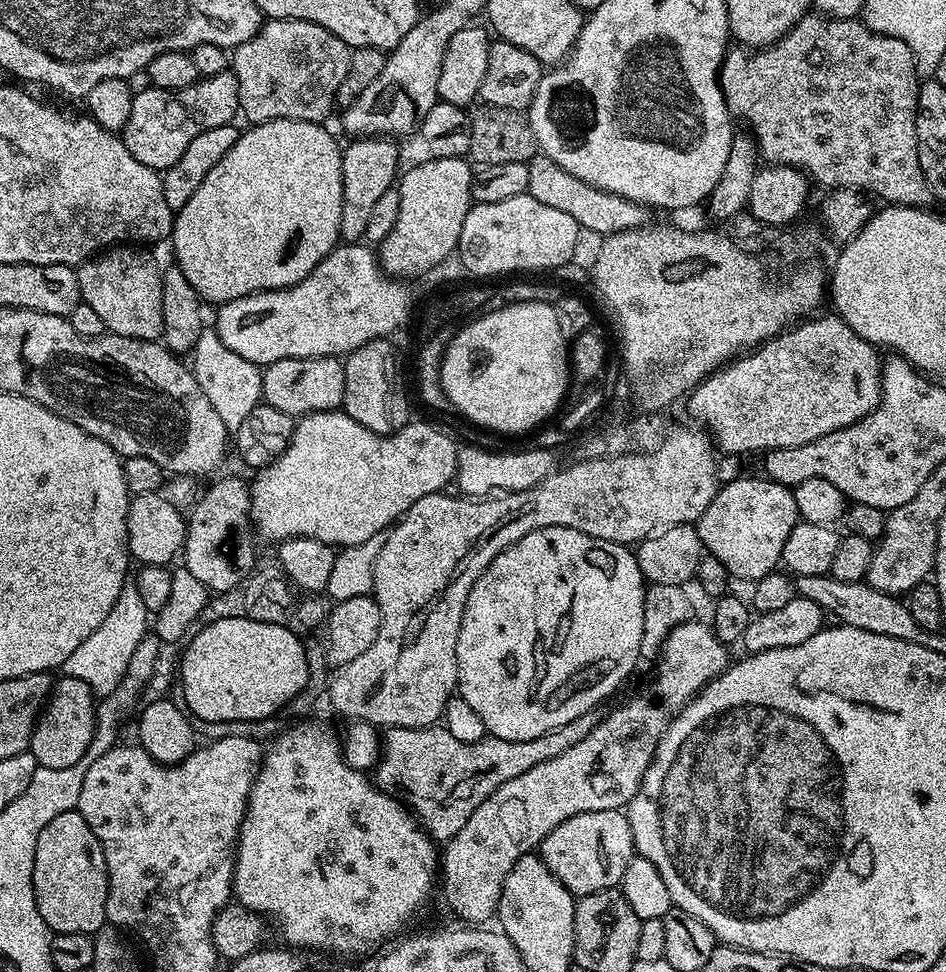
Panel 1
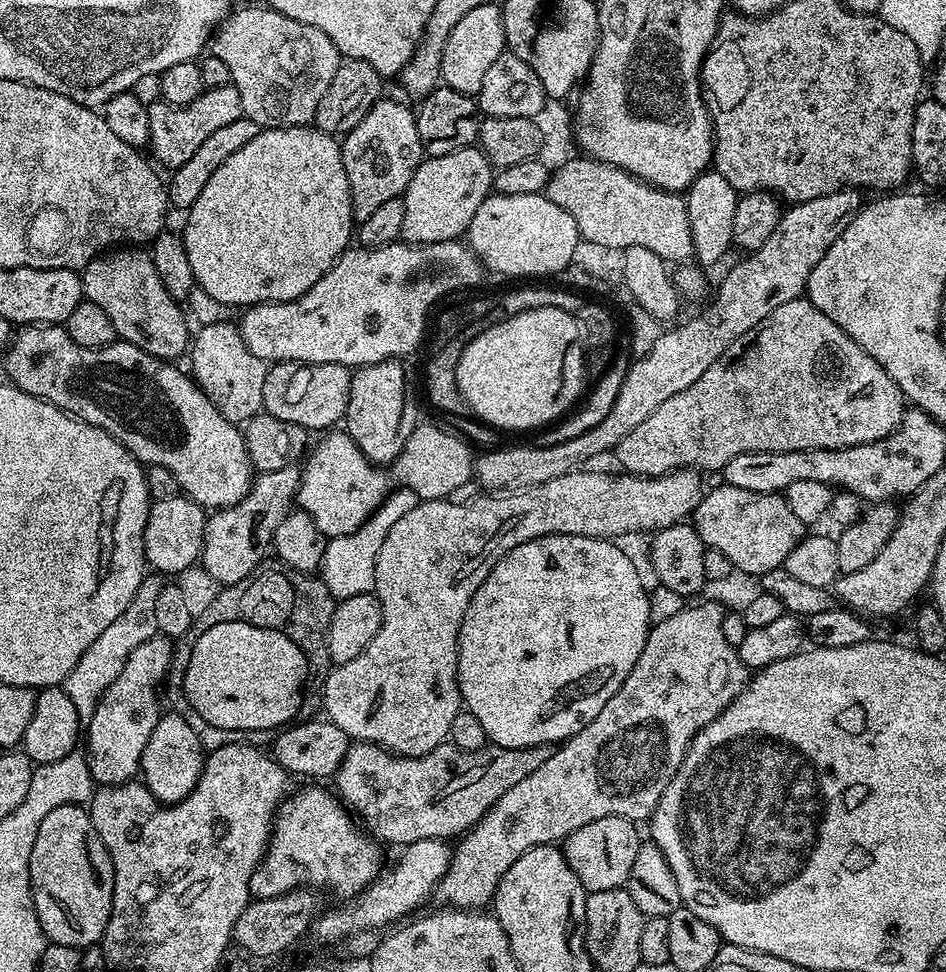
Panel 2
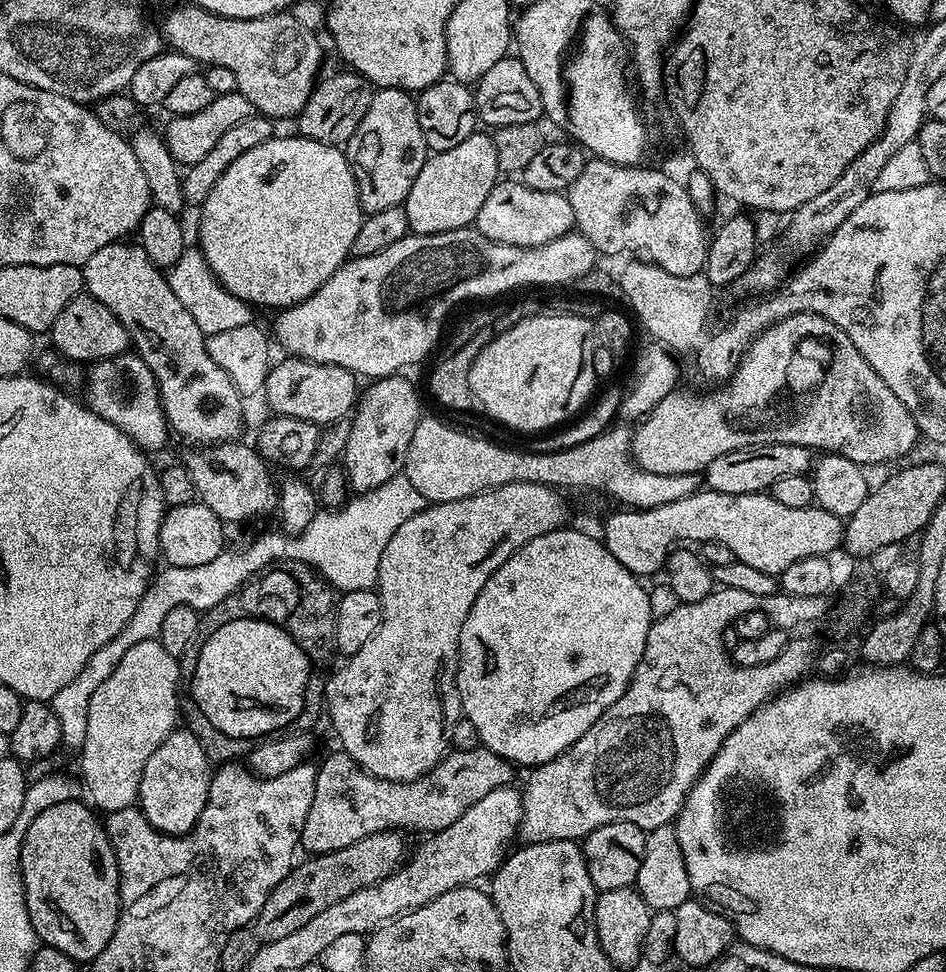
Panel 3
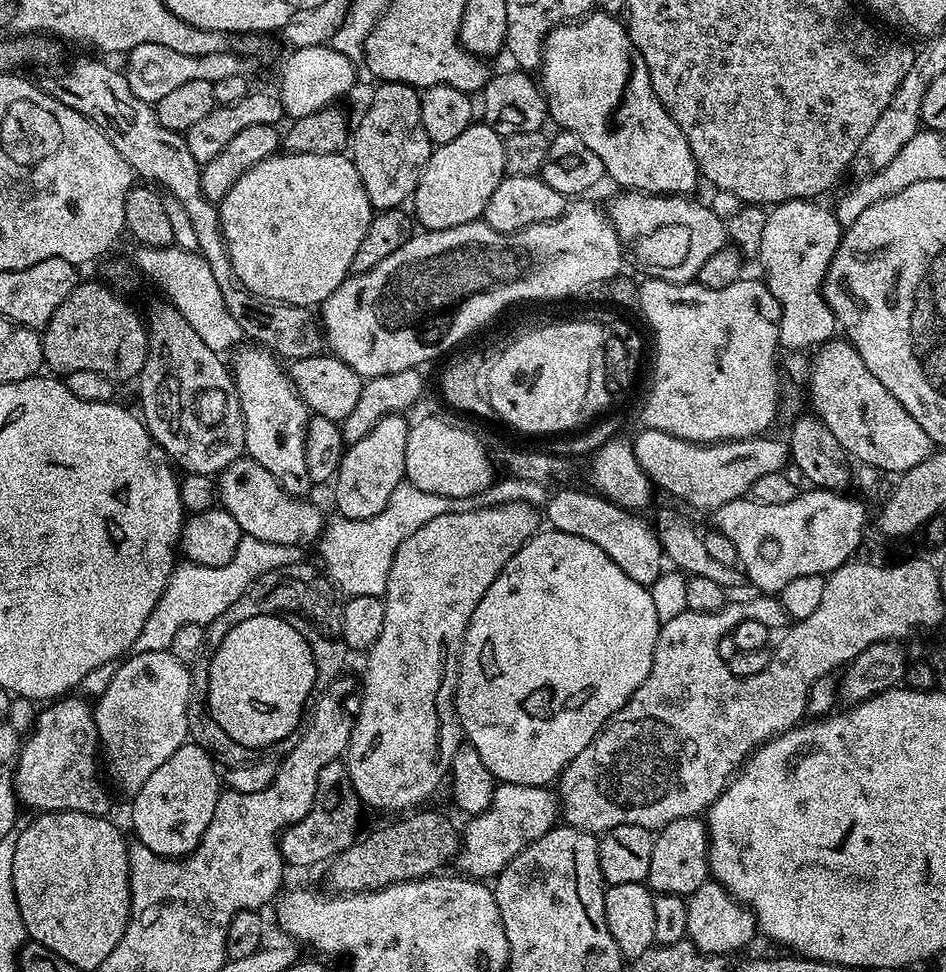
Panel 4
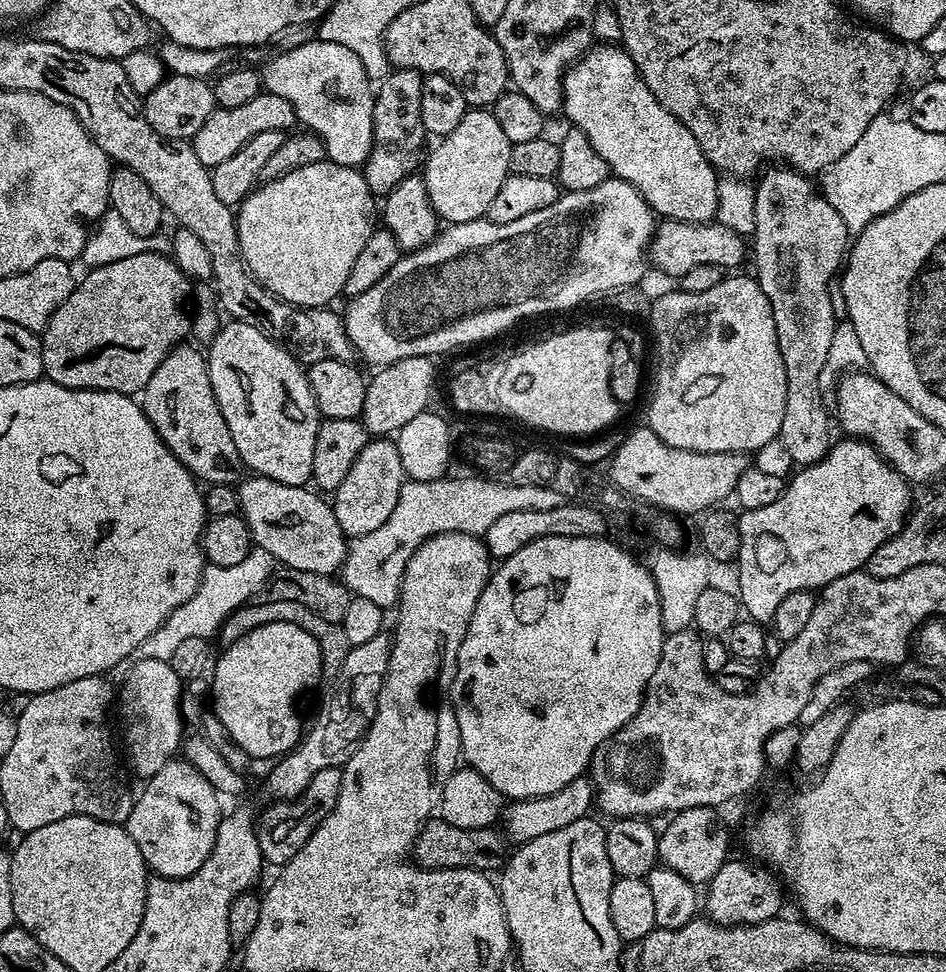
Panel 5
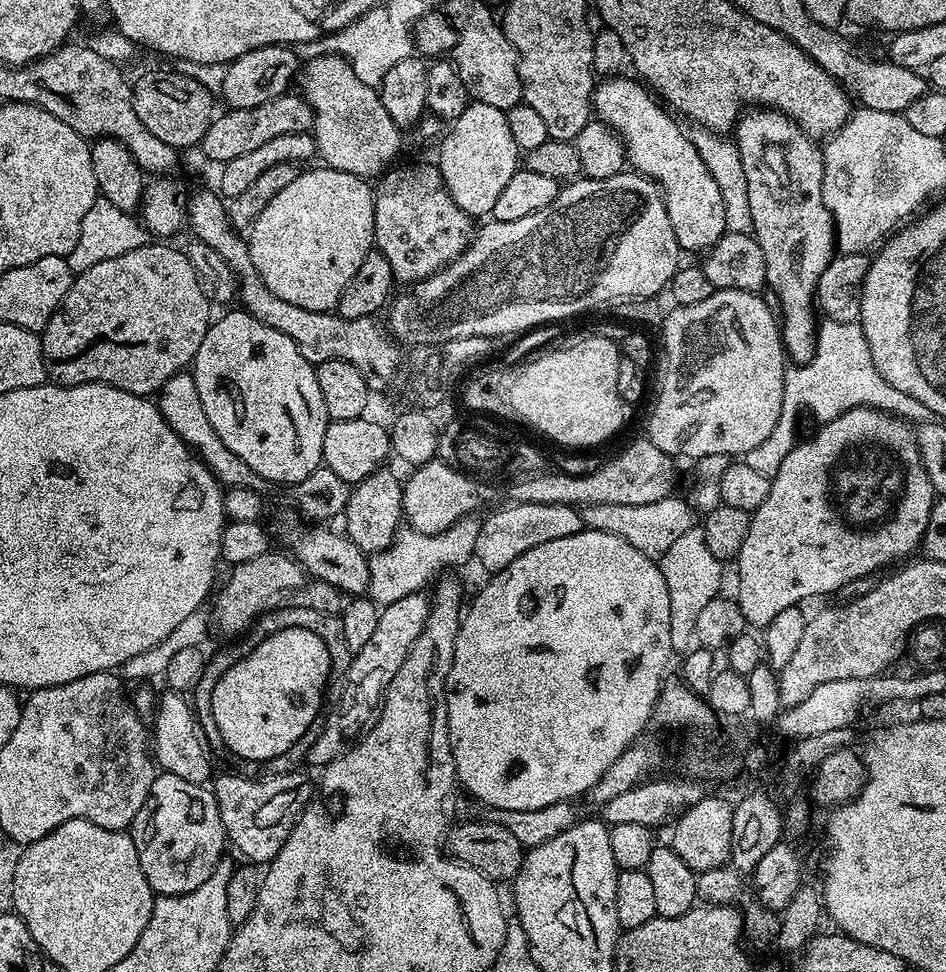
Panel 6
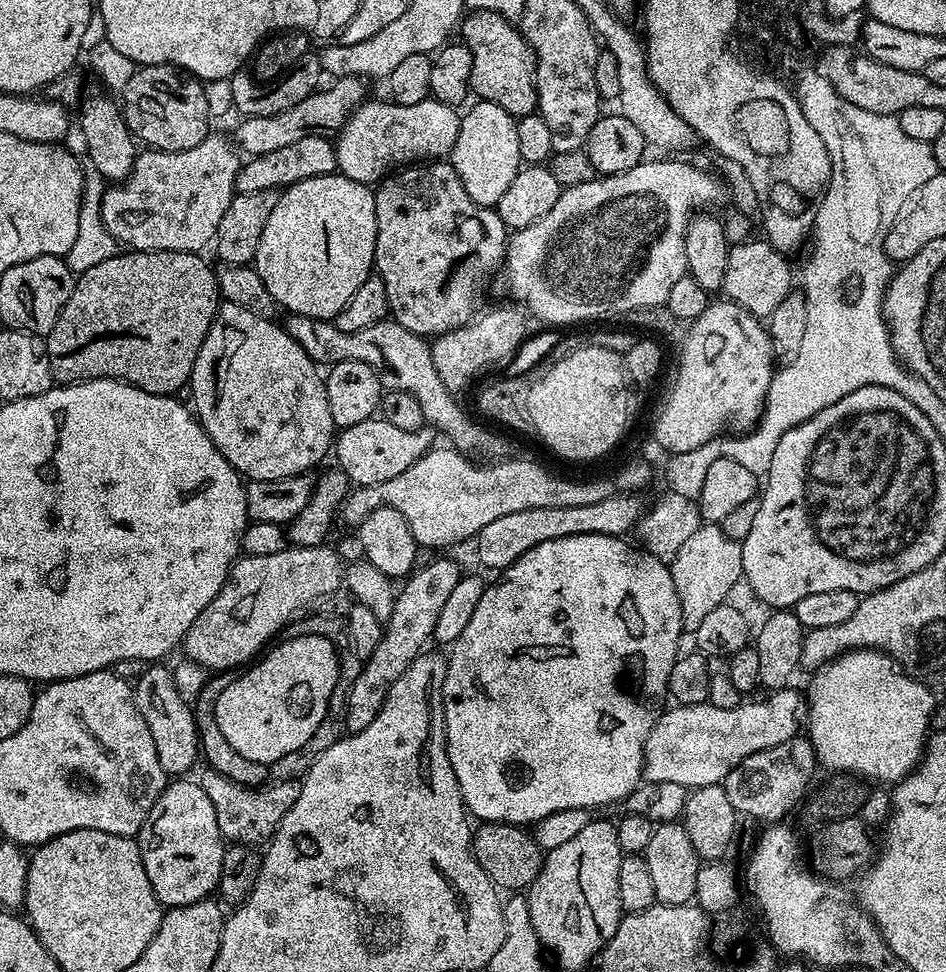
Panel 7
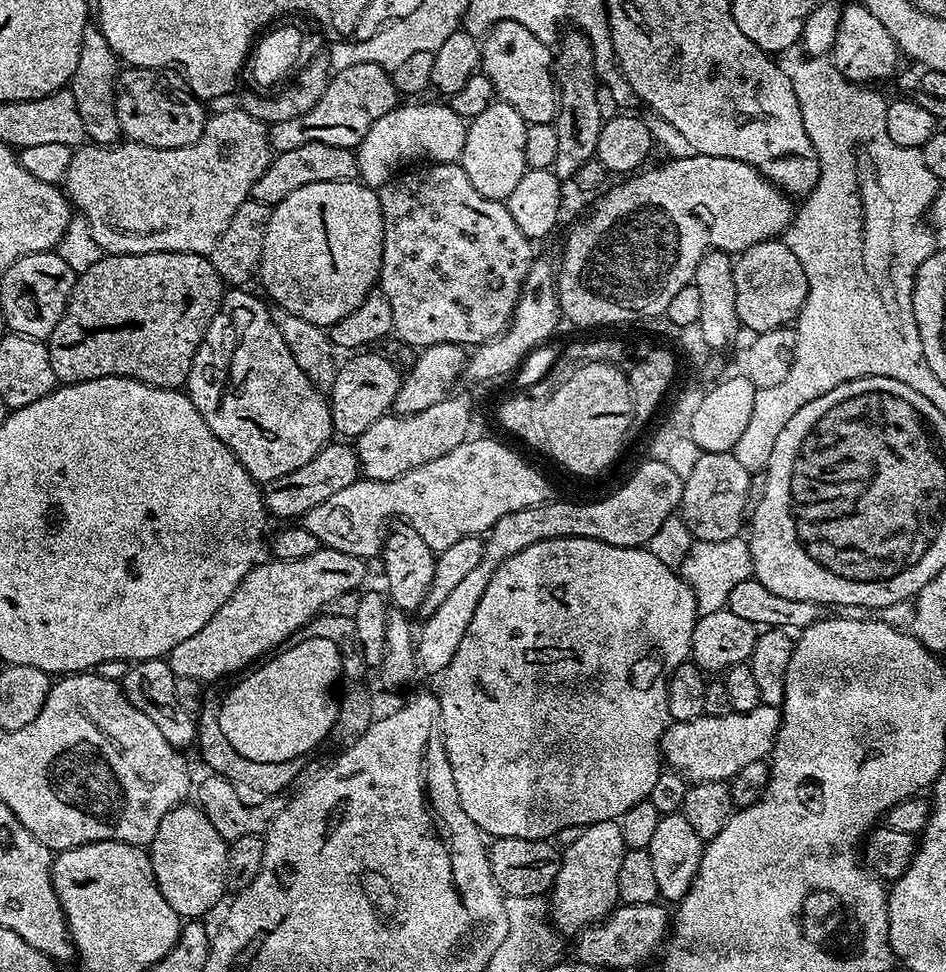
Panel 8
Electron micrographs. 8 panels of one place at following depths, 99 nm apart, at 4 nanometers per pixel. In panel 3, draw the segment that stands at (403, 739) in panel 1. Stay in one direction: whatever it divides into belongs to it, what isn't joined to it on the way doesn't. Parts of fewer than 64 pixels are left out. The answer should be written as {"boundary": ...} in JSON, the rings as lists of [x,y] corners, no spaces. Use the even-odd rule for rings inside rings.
{"boundary":[[[476,747],[469,752],[453,751],[444,757],[440,763],[432,767],[431,772],[420,776],[417,780],[383,780],[364,772],[342,750],[335,750],[324,761],[319,761],[316,770],[316,789],[314,802],[310,806],[310,814],[306,814],[306,822],[300,831],[299,847],[304,848],[313,857],[321,856],[324,852],[342,850],[362,838],[375,832],[391,832],[399,830],[401,833],[424,832],[431,834],[440,832],[446,826],[458,822],[478,798],[486,798],[490,790],[509,787],[513,783],[512,772],[514,765],[509,760],[503,760],[489,748]]]}

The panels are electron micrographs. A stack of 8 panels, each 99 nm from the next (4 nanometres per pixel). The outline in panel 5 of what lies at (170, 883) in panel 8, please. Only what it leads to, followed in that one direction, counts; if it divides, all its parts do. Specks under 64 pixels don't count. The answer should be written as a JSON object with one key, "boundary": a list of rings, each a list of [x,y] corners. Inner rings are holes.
{"boundary":[[[183,758],[171,759],[143,786],[145,788],[135,797],[126,821],[134,846],[142,850],[145,864],[155,875],[177,880],[194,874],[198,866],[206,862],[216,841],[216,831],[222,819],[221,797]]]}

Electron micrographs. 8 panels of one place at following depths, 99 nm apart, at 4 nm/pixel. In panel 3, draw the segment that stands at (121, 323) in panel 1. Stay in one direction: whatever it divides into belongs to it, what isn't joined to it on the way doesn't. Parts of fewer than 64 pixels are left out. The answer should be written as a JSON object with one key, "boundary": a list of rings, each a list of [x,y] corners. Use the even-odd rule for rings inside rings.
{"boundary":[[[117,242],[102,246],[98,254],[90,254],[90,258],[82,265],[84,273],[84,292],[93,296],[122,326],[128,331],[128,339],[135,355],[141,356],[146,366],[154,374],[156,384],[160,388],[160,405],[164,407],[164,416],[168,427],[184,440],[196,444],[192,446],[211,446],[227,444],[235,441],[240,432],[240,423],[244,420],[242,397],[234,382],[231,381],[218,363],[207,353],[205,334],[194,322],[193,315],[186,310],[168,285],[167,275],[157,268],[136,242]]]}

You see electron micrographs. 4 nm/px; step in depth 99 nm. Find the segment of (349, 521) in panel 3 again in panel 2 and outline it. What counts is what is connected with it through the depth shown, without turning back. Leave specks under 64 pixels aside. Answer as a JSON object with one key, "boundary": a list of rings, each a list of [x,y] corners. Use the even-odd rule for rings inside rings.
{"boundary":[[[403,486],[397,489],[397,492],[396,489],[389,491],[384,503],[372,513],[365,524],[358,526],[358,530],[329,539],[318,575],[337,601],[354,598],[354,594],[366,594],[375,589],[374,566],[378,562],[378,550],[382,550],[382,542],[386,542],[386,534],[390,534],[394,522],[398,522],[398,518],[402,518],[406,510],[414,510],[414,506],[418,503],[414,490]],[[145,575],[138,590],[134,590],[134,598],[130,598],[130,606],[126,606],[118,619],[110,622],[110,626],[106,626],[106,630],[98,634],[97,640],[88,647],[86,654],[78,658],[78,666],[74,666],[74,670],[70,670],[70,674],[64,679],[62,687],[70,702],[74,702],[74,710],[78,710],[81,725],[87,726],[91,722],[99,700],[106,694],[110,684],[118,678],[118,674],[122,673],[122,668],[134,648],[157,635],[154,602],[158,602],[158,594],[164,585],[165,581],[159,575]]]}

